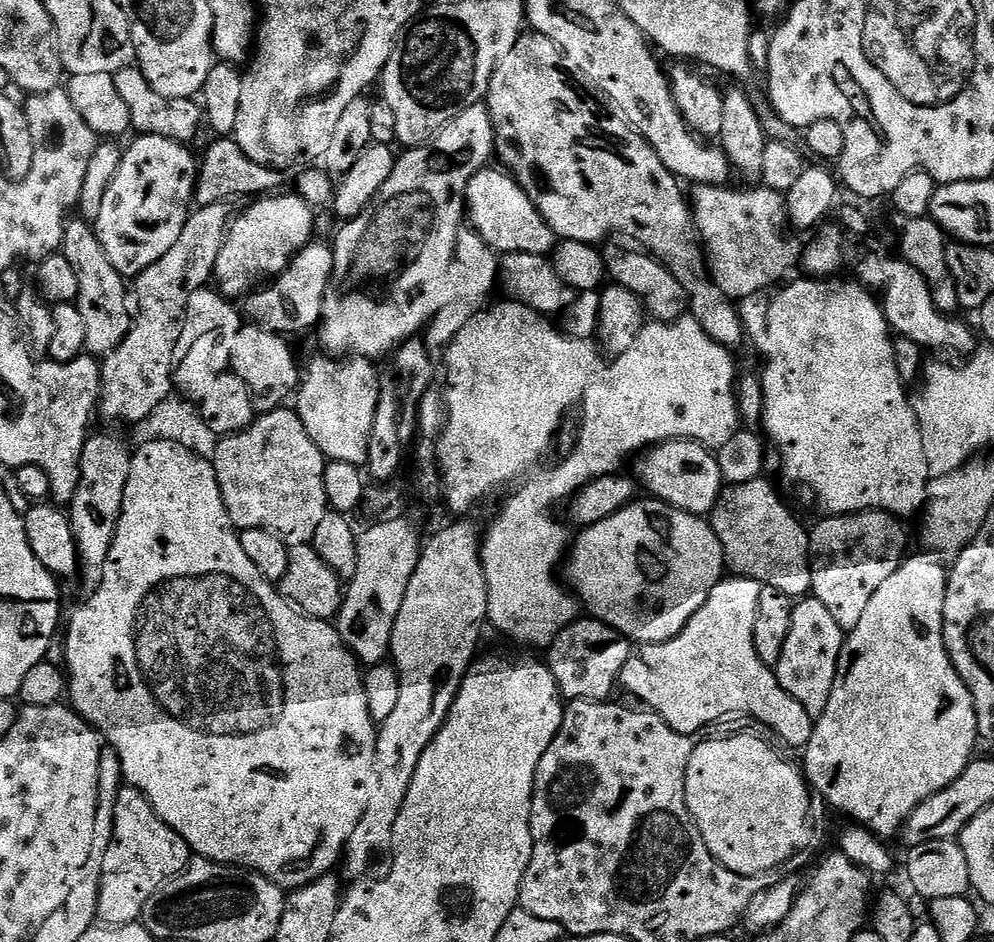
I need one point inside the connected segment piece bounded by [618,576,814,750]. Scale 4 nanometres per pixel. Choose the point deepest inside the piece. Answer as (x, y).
(710, 669)

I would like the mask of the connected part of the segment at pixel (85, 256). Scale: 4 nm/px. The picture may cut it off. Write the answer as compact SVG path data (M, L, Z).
M72 218L66 223L60 252L77 275L79 286L74 303L85 321L85 351L97 358L107 357L129 332L128 286L125 277L111 265L98 242L95 229L82 218Z

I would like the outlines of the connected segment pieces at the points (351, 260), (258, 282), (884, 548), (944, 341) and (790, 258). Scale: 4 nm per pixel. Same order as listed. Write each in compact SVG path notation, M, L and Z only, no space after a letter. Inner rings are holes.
M483 103L475 104L466 109L458 118L454 118L440 133L433 136L426 144L419 148L407 149L397 159L393 173L387 178L385 184L378 190L374 200L365 207L357 217L341 223L340 233L336 236L336 244L331 245L334 266L332 267L332 280L328 283L328 289L324 295L320 310L320 344L325 353L332 358L367 358L373 362L379 361L379 356L395 353L396 349L406 340L411 340L417 334L423 333L431 323L439 308L443 304L443 287L445 285L446 272L450 269L451 260L454 258L456 232L462 227L462 221L466 216L466 197L468 195L468 183L474 174L478 174L483 168L489 167L496 150L496 131L492 125L492 119L487 107Z
M298 194L266 196L253 201L237 219L229 223L222 250L215 262L213 279L217 291L238 300L281 275L289 262L313 239L313 207Z
M851 512L849 516L829 515L824 519L828 520L811 525L808 534L811 595L830 610L834 622L847 634L858 626L874 590L878 590L905 559L904 528L890 512Z
M876 254L864 257L856 266L857 281L865 287L881 284L884 290L882 307L889 327L899 336L910 338L921 349L940 350L952 354L968 356L978 346L973 332L957 317L940 313L933 302L929 284L922 274L910 266L903 257L884 258Z
M695 185L692 196L690 192L690 207L708 262L708 275L729 300L741 302L787 281L793 275L792 267L801 263L802 244L788 240L784 233L788 224L785 193L763 186L756 186L753 192L739 192L732 187Z

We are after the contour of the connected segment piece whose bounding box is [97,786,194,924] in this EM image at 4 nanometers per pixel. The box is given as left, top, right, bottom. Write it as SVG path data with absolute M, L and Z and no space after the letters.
M131 786L123 787L118 794L118 802L114 802L114 830L112 841L106 856L102 861L97 898L97 914L105 924L135 924L141 919L148 899L169 880L179 876L188 867L194 853L187 842L180 837L162 818L158 818L156 811L141 792Z

